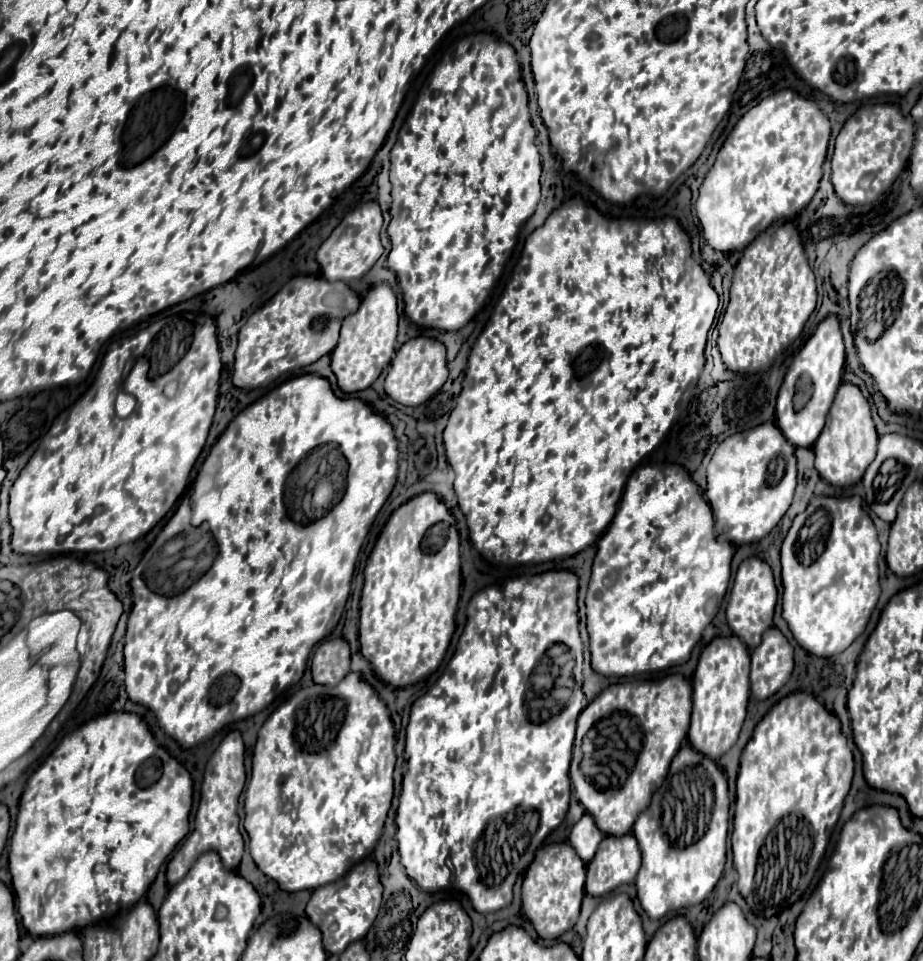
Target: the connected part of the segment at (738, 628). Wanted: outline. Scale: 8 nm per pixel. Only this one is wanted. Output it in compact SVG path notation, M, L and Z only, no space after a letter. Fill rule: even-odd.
M757 557L745 559L739 565L739 571L735 575L735 583L733 583L733 589L731 589L731 597L729 597L729 603L727 603L727 623L729 623L731 631L749 649L755 649L757 645L761 645L763 633L773 625L775 605L777 605L777 589L775 589L775 583L773 583L771 567Z

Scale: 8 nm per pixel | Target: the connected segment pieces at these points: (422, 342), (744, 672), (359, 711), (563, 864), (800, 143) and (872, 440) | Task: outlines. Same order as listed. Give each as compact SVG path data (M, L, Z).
M417 337L407 341L397 355L393 357L389 365L389 373L385 379L385 393L405 407L417 407L431 399L447 381L447 359L445 359L445 345L429 339L429 337Z
M715 637L701 653L693 675L693 715L689 743L695 751L717 761L737 741L749 703L749 649L731 637Z
M349 673L339 685L311 685L299 689L287 703L283 703L259 729L255 753L253 753L253 773L245 791L245 831L249 833L249 851L255 865L273 881L277 881L279 889L295 893L295 891L313 891L323 885L335 883L347 875L351 867L371 857L385 825L387 811L393 799L393 769L395 769L395 729L387 711L387 705L379 699L375 689L363 681L357 673Z
M553 843L545 845L535 853L533 863L529 865L523 879L523 913L533 923L537 935L541 939L557 939L565 931L573 929L581 911L581 899L585 897L585 863L577 857L575 849L569 843Z
M793 89L773 93L749 109L725 139L699 187L695 211L699 209L705 243L721 253L743 251L771 223L793 221L819 189L829 137L825 113Z
M843 383L835 395L835 401L827 413L827 423L817 439L815 451L815 469L819 471L821 479L825 479L833 487L849 487L861 481L865 469L875 459L877 453L877 431L871 419L871 407L863 393L851 385Z

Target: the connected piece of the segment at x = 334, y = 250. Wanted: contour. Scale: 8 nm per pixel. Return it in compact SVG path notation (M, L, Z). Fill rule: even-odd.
M375 201L363 203L351 213L347 213L317 251L317 261L321 265L323 277L327 281L351 281L351 279L363 277L383 255L383 245L379 239L381 225L383 225L383 217Z

